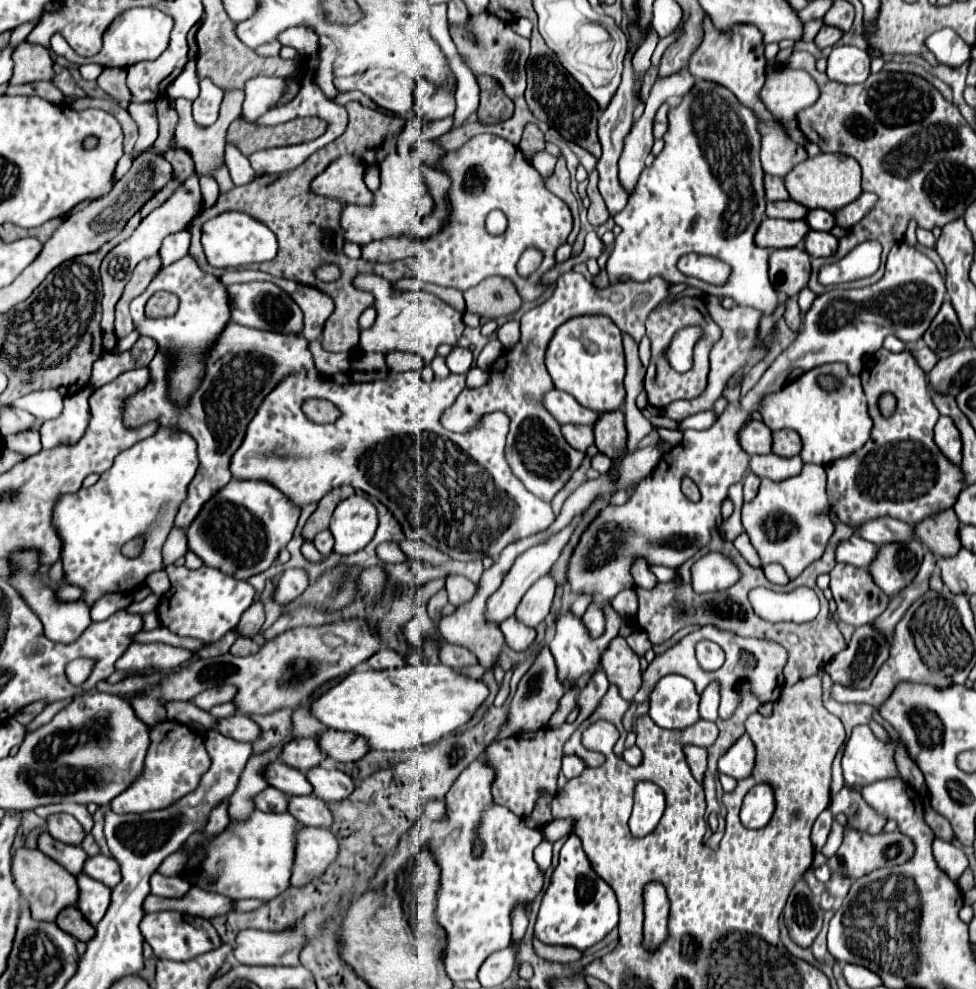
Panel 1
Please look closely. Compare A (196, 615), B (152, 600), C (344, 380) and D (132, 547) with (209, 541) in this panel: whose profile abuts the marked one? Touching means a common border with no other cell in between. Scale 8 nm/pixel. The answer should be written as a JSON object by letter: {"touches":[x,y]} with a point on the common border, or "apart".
{"A":{"touches":[225,572]},"B":"apart","C":{"touches":[273,486]},"D":"apart"}

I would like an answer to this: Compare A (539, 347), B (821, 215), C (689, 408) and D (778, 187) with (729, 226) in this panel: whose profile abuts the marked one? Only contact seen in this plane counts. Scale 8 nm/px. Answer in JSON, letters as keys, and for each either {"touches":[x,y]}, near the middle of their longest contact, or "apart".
{"A":{"touches":[651,277]},"B":"apart","C":{"touches":[750,307]},"D":{"touches":[764,188]}}

